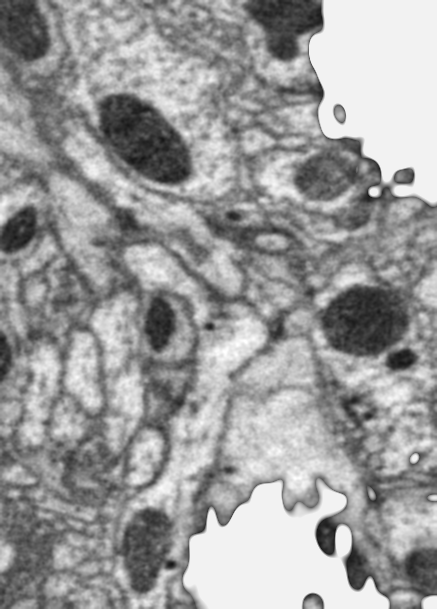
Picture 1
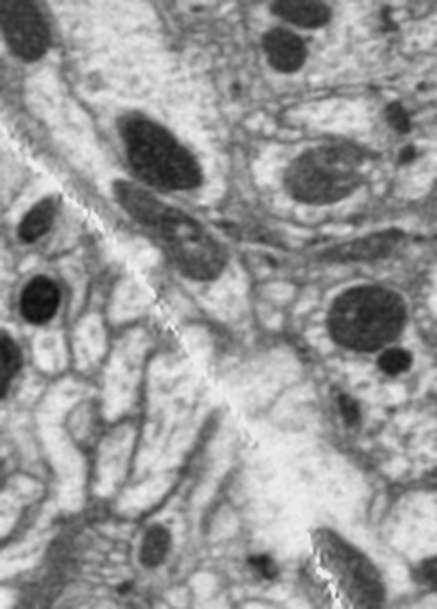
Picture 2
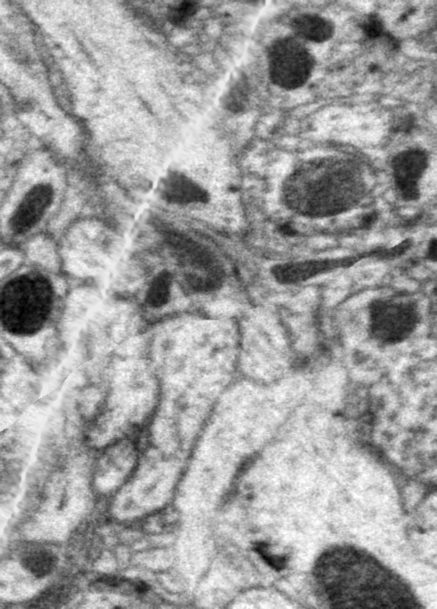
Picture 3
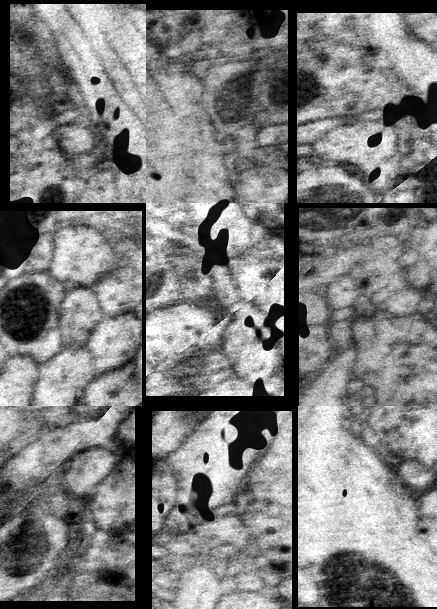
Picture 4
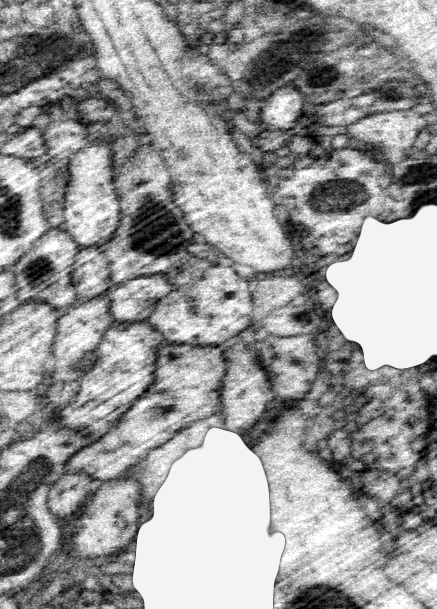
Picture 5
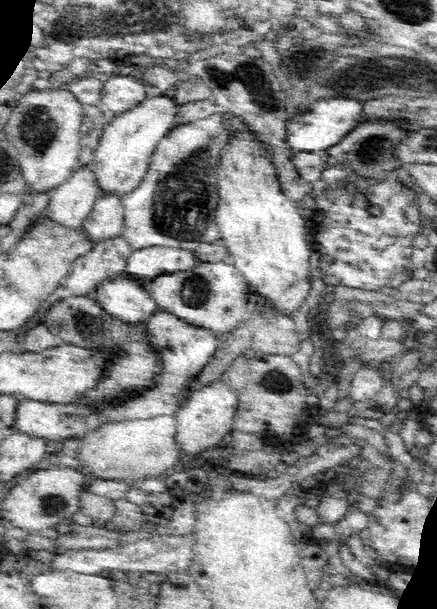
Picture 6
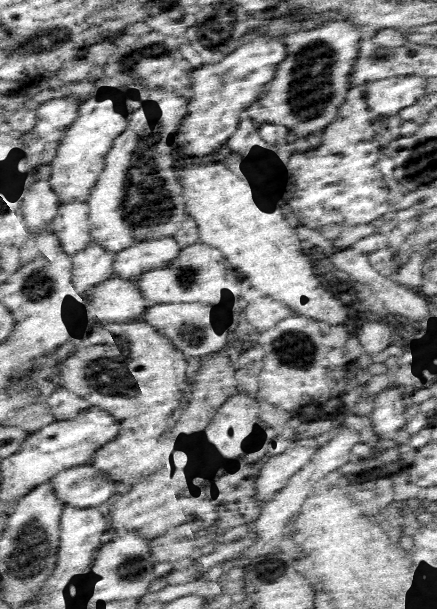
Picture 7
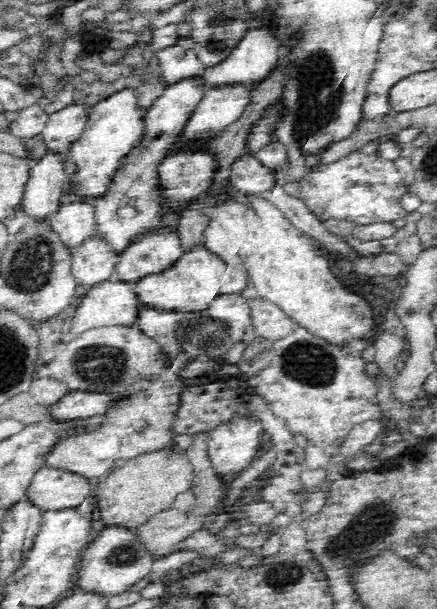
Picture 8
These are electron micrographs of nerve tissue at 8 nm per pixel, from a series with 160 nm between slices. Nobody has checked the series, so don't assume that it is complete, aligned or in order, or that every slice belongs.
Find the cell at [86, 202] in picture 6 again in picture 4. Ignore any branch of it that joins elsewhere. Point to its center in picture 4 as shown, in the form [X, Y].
[27, 312]

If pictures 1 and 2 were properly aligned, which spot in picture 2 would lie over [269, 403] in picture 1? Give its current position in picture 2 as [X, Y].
[263, 397]

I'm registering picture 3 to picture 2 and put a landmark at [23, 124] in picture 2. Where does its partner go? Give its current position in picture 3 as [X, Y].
[17, 139]

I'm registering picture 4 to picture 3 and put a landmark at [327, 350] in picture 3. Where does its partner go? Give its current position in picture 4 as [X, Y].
[330, 355]

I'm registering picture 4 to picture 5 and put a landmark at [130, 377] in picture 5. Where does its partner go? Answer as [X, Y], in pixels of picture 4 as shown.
[122, 400]

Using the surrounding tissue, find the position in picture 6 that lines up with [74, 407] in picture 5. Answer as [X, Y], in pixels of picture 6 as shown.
[52, 365]

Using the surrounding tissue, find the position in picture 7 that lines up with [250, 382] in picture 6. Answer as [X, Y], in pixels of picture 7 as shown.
[267, 355]

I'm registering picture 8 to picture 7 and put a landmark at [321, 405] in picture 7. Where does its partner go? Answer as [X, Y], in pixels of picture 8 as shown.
[333, 409]

